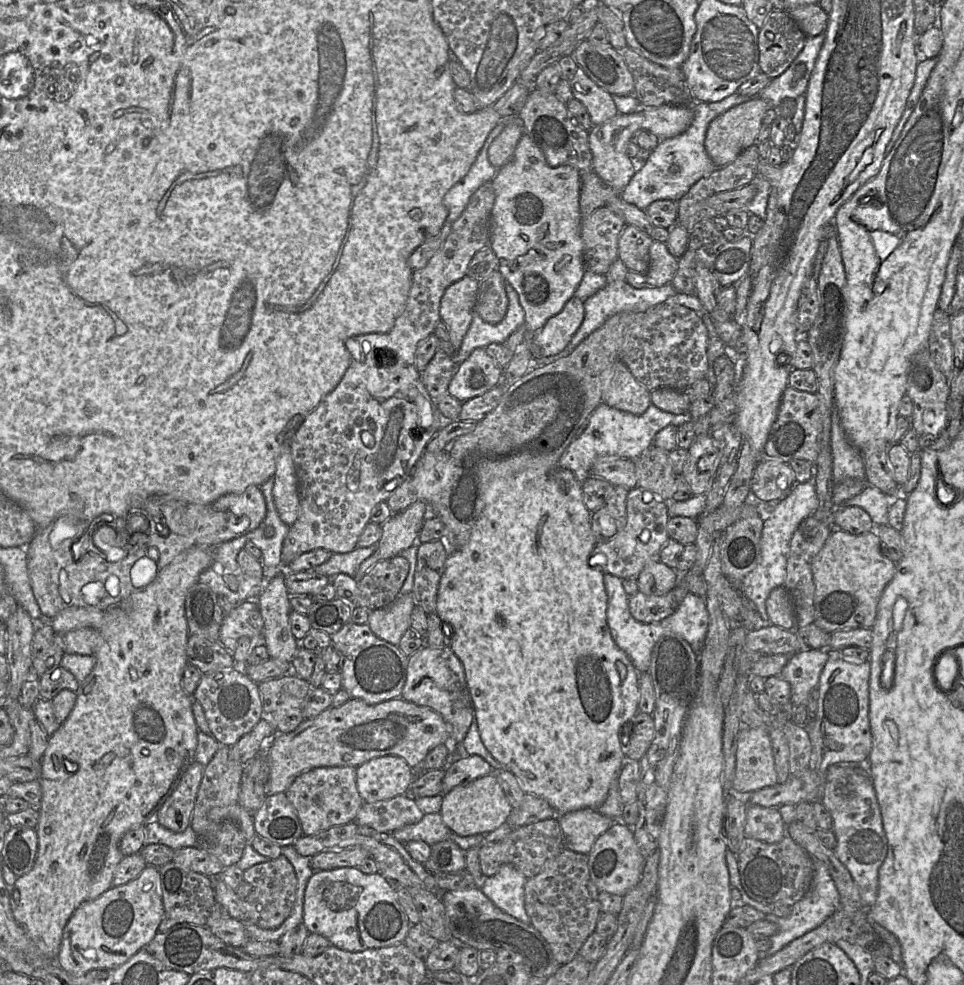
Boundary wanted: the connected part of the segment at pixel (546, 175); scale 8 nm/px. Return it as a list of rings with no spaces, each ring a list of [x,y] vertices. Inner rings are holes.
[[[523,134],[510,161],[498,169],[491,182],[495,200],[490,215],[489,245],[498,259],[498,270],[518,294],[525,314],[524,325],[528,330],[528,340],[517,346],[503,372],[500,385],[505,392],[532,368],[534,354],[531,350],[531,338],[549,318],[563,309],[586,272],[580,233],[583,219],[580,210],[582,173],[571,165],[549,166],[542,150],[527,134]]]

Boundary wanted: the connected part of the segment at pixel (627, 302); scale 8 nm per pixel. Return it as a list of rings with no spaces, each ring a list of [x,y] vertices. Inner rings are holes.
[[[626,281],[608,283],[604,288],[596,292],[593,296],[589,297],[584,302],[584,319],[572,337],[570,343],[567,347],[558,355],[558,358],[562,358],[571,354],[575,348],[587,339],[592,333],[597,331],[603,326],[603,324],[612,316],[621,313],[621,312],[640,312],[644,313],[649,309],[664,303],[668,298],[675,296],[677,291],[671,284],[655,288],[655,287],[646,287],[646,288],[634,288]]]

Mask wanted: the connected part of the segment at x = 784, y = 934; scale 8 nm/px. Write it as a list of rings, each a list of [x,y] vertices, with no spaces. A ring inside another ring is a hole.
[[[814,859],[814,872],[805,895],[792,906],[792,911],[788,917],[778,917],[773,913],[767,914],[765,920],[777,925],[777,932],[770,937],[771,946],[765,952],[760,952],[761,957],[769,957],[793,940],[819,927],[829,916],[840,908],[840,897],[837,895],[837,888],[829,874],[825,863],[819,859]]]

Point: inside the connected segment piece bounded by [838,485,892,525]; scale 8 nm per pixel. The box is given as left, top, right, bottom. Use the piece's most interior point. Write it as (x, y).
(871, 499)

